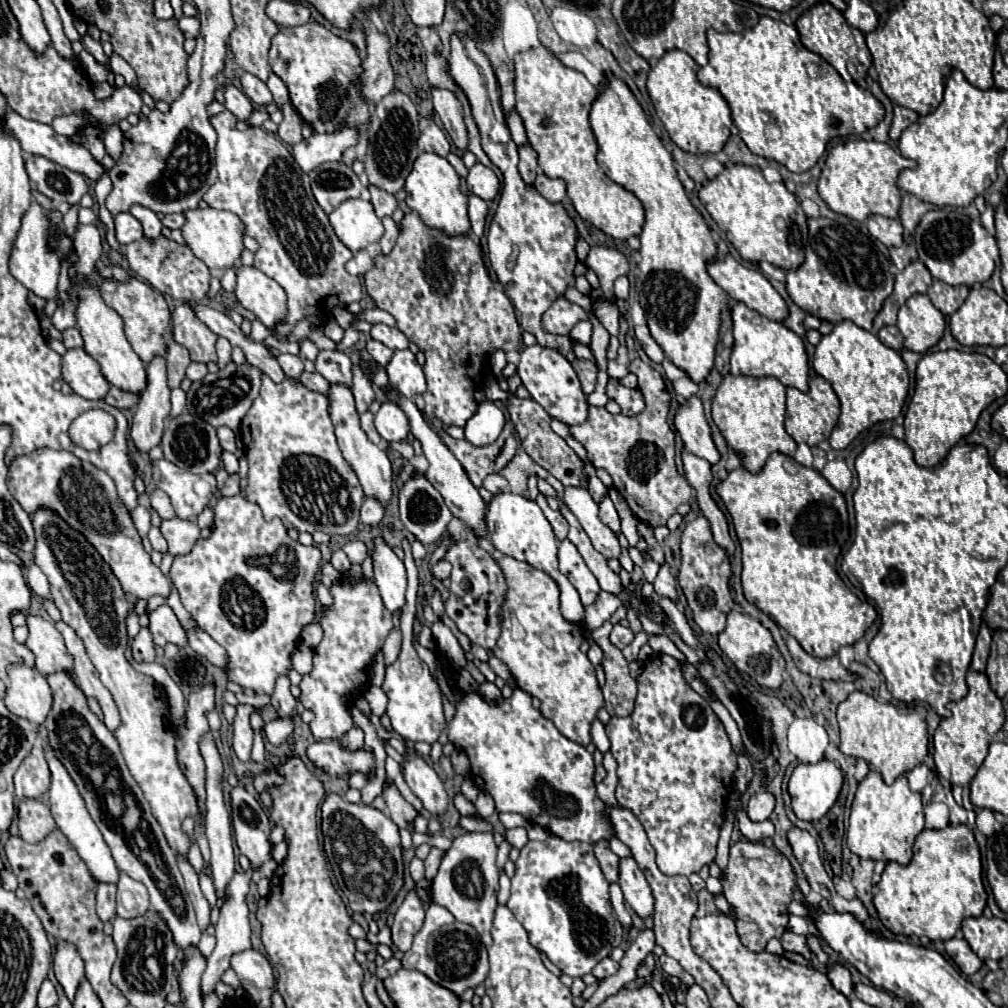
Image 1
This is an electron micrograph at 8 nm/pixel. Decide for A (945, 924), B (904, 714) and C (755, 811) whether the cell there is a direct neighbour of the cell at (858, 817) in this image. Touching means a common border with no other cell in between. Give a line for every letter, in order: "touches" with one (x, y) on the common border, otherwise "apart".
A: touches (912, 851)
B: touches (883, 778)
C: apart

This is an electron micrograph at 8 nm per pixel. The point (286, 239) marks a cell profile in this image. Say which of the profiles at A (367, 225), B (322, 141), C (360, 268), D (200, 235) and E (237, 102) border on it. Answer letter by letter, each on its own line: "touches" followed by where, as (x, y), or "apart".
A: touches (337, 235)
B: touches (296, 162)
C: touches (348, 271)
D: touches (233, 213)
E: touches (232, 113)

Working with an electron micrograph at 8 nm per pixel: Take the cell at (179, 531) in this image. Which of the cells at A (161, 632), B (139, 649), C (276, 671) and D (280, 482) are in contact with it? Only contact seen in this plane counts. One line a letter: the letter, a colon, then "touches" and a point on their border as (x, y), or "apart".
A: apart
B: apart
C: touches (190, 551)
D: apart

